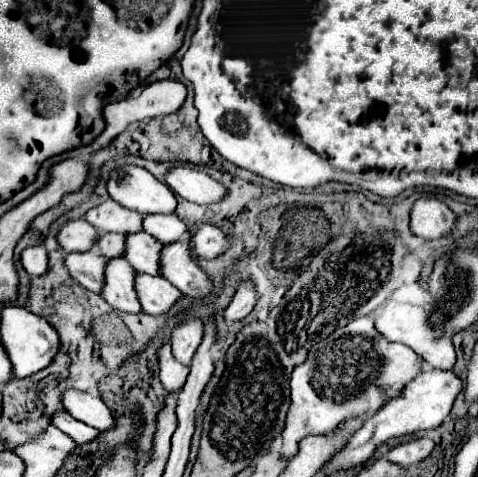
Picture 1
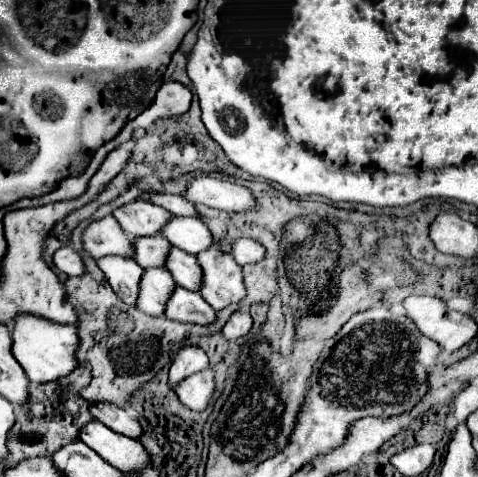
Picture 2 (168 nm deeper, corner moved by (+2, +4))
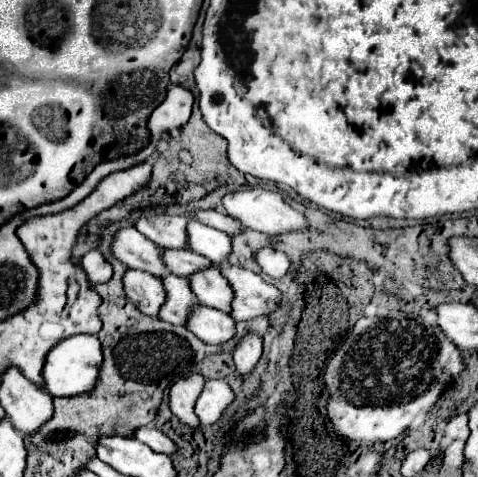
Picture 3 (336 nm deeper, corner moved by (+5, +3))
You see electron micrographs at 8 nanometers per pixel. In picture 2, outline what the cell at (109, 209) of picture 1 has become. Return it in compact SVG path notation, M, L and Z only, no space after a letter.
M130 201L118 209L112 211L114 219L120 223L122 231L128 233L130 237L146 237L146 235L156 235L164 221L168 221L172 215L148 201Z

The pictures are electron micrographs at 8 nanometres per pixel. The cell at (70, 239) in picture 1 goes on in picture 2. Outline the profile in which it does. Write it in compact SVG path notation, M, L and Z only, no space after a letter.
M102 217L92 221L82 233L82 247L90 257L104 257L104 255L132 255L130 235L126 235L116 219Z

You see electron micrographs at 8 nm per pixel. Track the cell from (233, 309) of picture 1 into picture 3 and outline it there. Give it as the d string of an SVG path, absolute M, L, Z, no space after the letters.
M247 334L237 344L237 348L233 350L233 360L237 366L237 374L241 378L249 376L255 370L259 358L261 358L261 350L263 350L263 346L261 346L261 338L257 334Z

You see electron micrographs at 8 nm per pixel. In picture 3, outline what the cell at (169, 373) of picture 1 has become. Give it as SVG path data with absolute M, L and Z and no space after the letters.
M207 380L195 406L201 424L213 426L223 416L227 406L231 406L233 400L235 400L235 392L227 384L227 380Z

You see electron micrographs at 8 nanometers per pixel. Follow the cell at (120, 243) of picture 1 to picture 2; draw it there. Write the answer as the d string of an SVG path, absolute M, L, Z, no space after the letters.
M150 235L150 237L134 237L132 239L132 261L136 261L140 267L148 265L160 265L164 267L164 249L168 249L168 241L160 235Z

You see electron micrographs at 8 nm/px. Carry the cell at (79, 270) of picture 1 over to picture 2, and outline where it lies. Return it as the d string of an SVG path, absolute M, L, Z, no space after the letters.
M108 255L96 259L98 269L104 273L112 291L128 305L136 301L136 281L140 279L142 267L138 267L132 259L120 255Z

